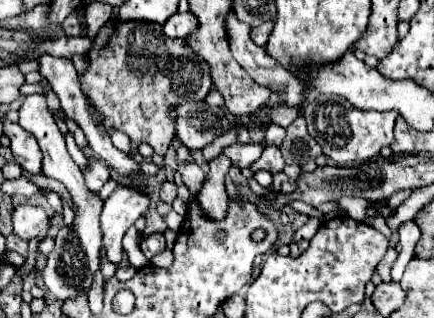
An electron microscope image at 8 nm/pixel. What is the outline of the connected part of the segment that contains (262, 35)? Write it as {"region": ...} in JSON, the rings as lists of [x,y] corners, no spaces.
{"region":[[[268,21],[268,23],[260,25],[260,27],[254,27],[254,29],[250,31],[250,39],[252,39],[256,45],[264,47],[266,41],[268,41],[268,37],[270,37],[270,31],[272,31],[272,23]]]}

